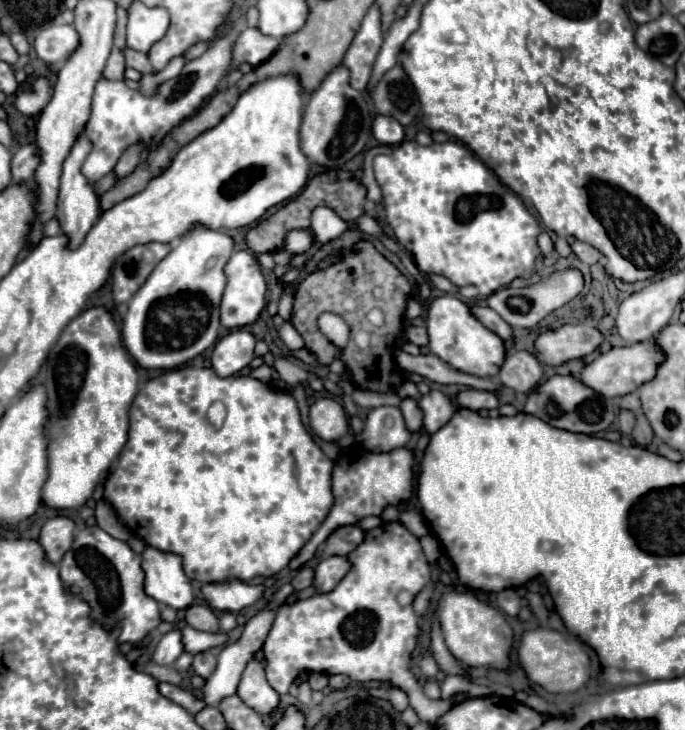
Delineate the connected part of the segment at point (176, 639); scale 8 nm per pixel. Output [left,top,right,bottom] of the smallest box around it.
[152,630,184,666]

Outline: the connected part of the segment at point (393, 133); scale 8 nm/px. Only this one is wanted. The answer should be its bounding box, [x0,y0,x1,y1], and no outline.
[372,114,404,146]

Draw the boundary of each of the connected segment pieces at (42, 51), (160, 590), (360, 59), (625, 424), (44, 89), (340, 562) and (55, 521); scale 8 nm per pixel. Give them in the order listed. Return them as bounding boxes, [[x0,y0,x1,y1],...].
[[34,22,78,64],[142,546,192,610],[342,4,384,92],[618,410,636,434],[16,78,52,116],[314,556,350,594],[38,516,74,564]]

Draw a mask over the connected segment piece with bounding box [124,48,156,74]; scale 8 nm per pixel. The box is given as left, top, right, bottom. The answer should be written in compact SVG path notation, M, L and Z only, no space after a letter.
M126 48L126 54L124 56L126 56L126 66L128 68L134 68L134 70L138 70L142 74L154 74L156 72L150 66L150 60L148 60L148 56L144 52L136 52L136 50Z

